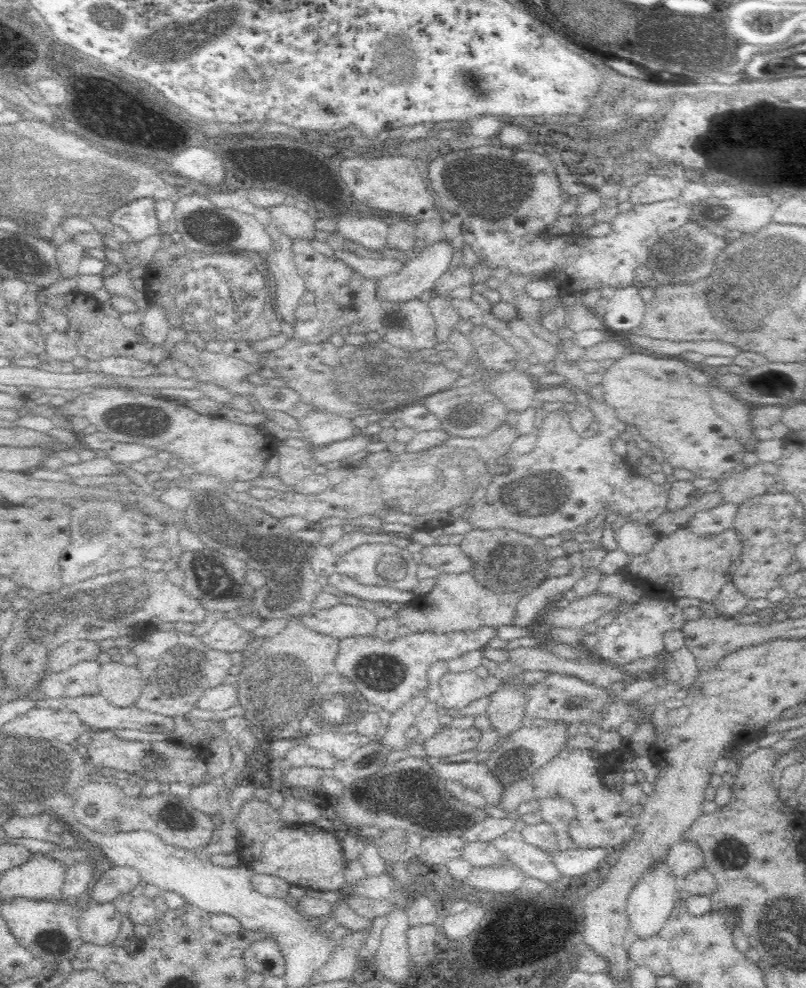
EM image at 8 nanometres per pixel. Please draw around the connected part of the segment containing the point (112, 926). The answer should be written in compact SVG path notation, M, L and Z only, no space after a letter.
M115 902L89 904L79 915L79 929L84 943L100 946L118 943L121 924L122 913L116 909Z

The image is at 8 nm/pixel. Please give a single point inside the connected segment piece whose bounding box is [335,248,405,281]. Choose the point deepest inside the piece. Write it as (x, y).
(377, 267)

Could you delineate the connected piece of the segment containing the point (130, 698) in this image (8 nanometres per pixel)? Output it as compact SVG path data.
M119 662L101 664L97 681L99 694L116 707L135 704L142 691L138 668Z

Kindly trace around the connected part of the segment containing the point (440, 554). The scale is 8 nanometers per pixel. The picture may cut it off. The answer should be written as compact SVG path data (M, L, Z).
M426 546L422 550L422 562L450 574L470 573L473 569L472 559L462 552L460 546Z

